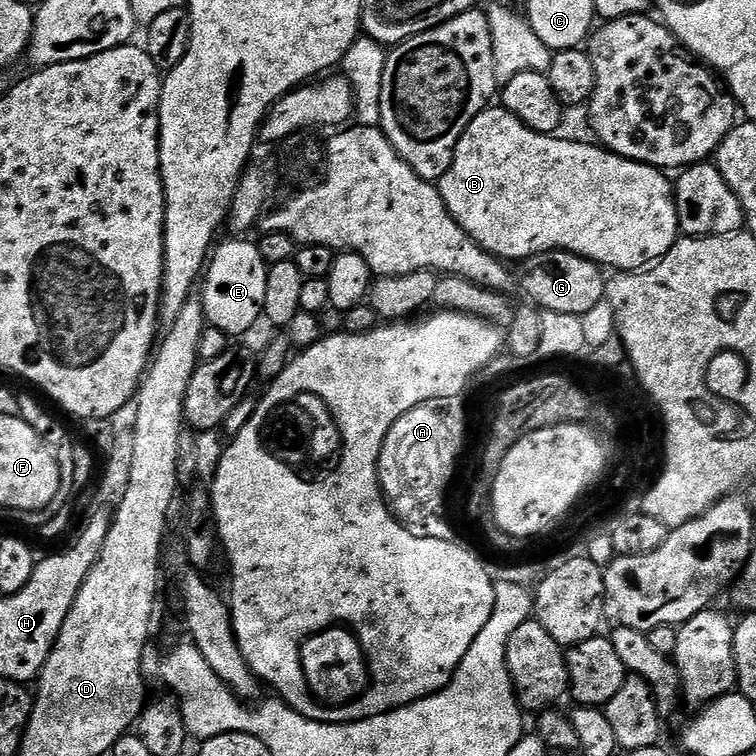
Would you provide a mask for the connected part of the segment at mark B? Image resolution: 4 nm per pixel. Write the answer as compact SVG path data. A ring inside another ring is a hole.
M489 106L480 112L470 122L470 126L460 136L458 146L454 150L454 158L450 162L450 170L438 181L438 187L450 214L466 230L466 234L480 247L499 258L501 261L517 260L523 262L543 252L573 252L579 256L585 256L587 260L593 260L595 264L607 266L612 270L631 272L645 267L646 262L655 262L662 259L672 249L678 239L680 223L676 213L676 197L674 184L667 180L665 173L658 168L651 168L649 164L639 164L633 160L622 158L618 154L609 152L599 143L579 144L576 140L559 140L561 137L546 132L535 132L527 128L514 114L510 114L503 106Z

